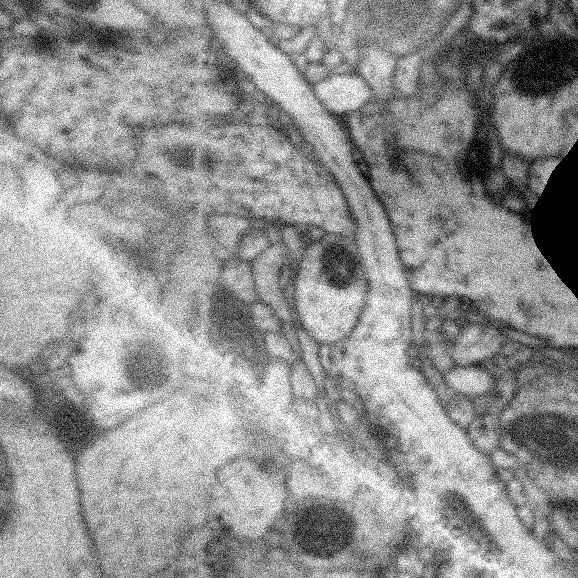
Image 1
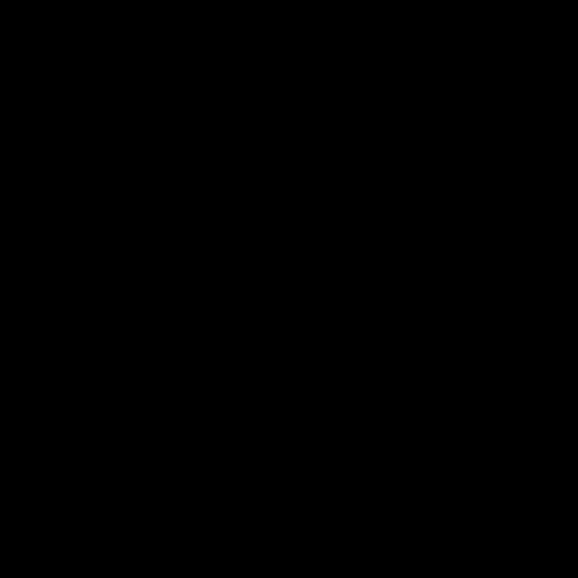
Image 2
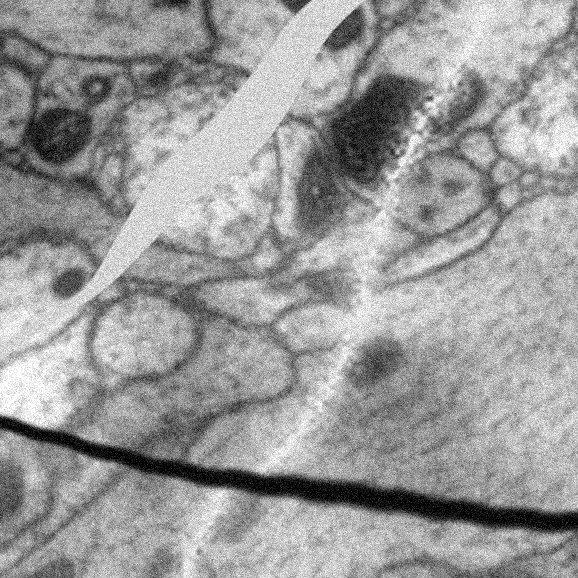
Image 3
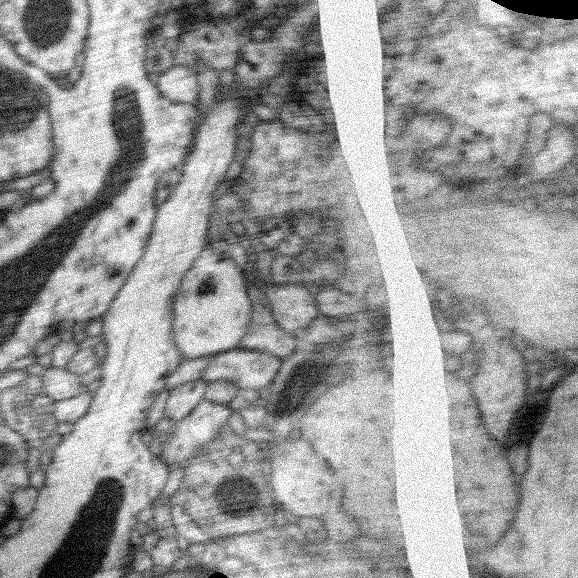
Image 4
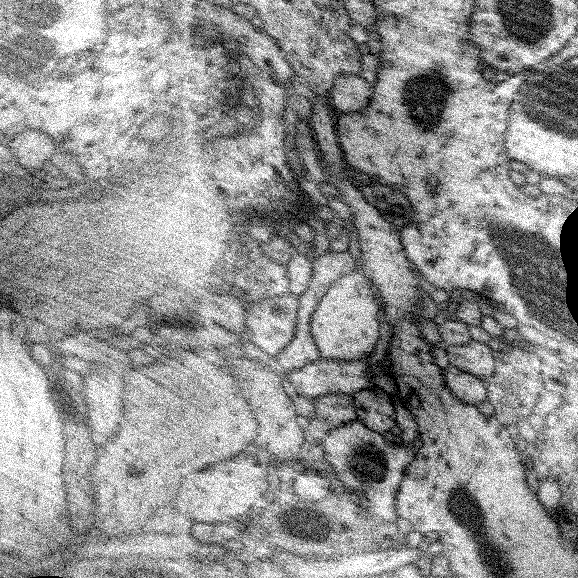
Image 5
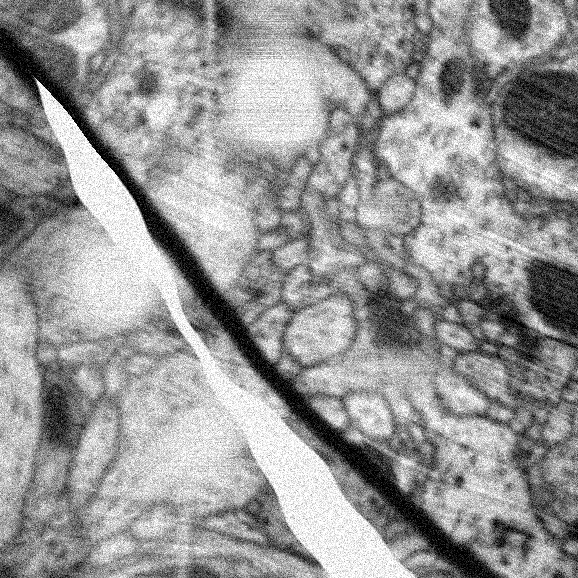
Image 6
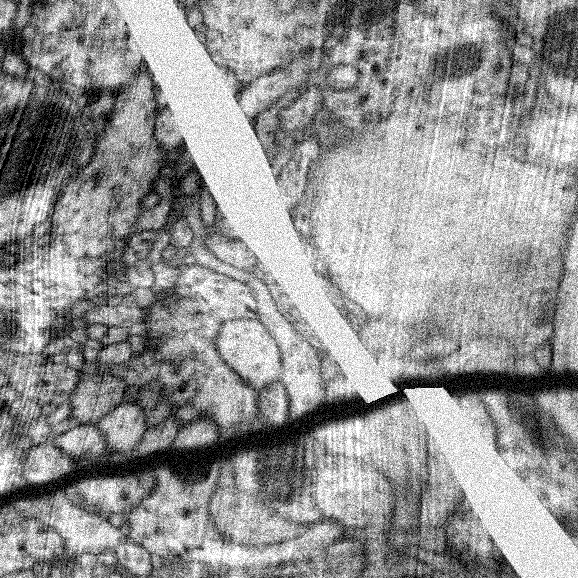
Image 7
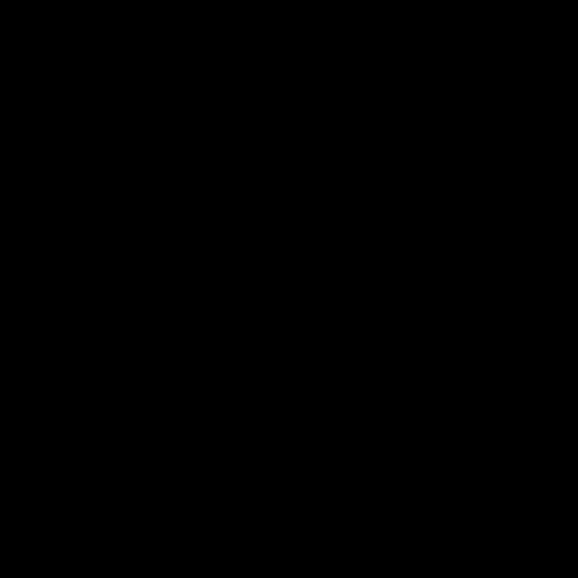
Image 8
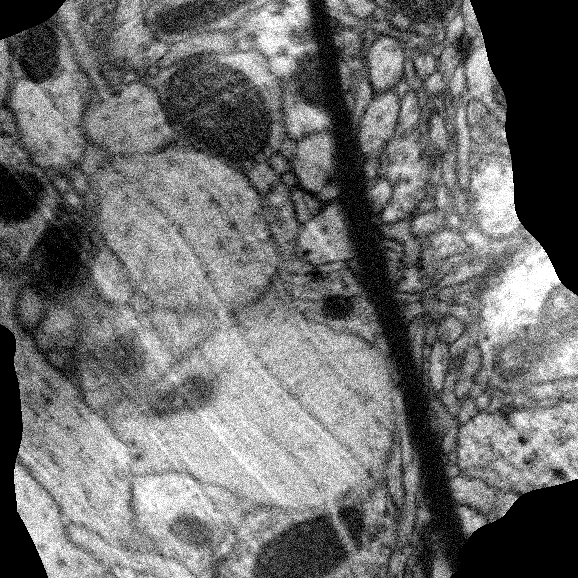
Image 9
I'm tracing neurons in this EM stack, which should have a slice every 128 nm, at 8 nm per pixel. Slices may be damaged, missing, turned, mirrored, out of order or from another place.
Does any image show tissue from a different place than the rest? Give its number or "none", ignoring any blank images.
3

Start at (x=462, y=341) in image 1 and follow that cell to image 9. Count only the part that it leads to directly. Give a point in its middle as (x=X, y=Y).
(x=380, y=121)

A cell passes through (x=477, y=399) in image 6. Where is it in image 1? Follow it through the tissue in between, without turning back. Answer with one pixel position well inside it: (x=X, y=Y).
(x=474, y=381)

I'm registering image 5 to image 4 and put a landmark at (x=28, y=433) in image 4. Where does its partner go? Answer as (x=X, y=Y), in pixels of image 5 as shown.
(x=523, y=409)

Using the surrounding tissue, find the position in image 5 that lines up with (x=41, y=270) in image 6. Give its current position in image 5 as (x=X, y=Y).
(x=21, y=255)

